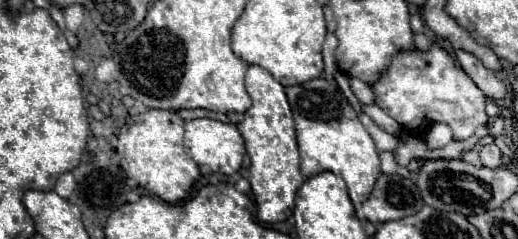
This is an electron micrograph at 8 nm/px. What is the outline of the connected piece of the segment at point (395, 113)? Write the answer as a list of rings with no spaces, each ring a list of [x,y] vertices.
[[[432,44],[428,52],[412,50],[396,54],[390,68],[372,86],[372,92],[376,96],[376,106],[412,134],[424,134],[434,122],[448,122],[454,138],[464,140],[474,134],[476,126],[488,122],[484,92],[466,76],[454,58],[436,44]]]

